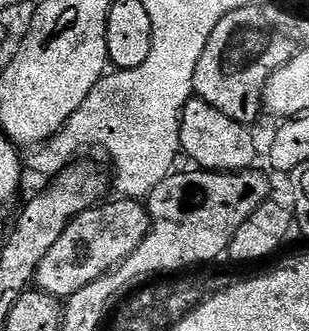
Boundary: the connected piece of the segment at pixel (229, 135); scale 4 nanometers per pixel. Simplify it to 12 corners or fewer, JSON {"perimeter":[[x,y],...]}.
{"perimeter":[[192,98],[179,146],[209,172],[245,172],[255,160],[248,125]]}

